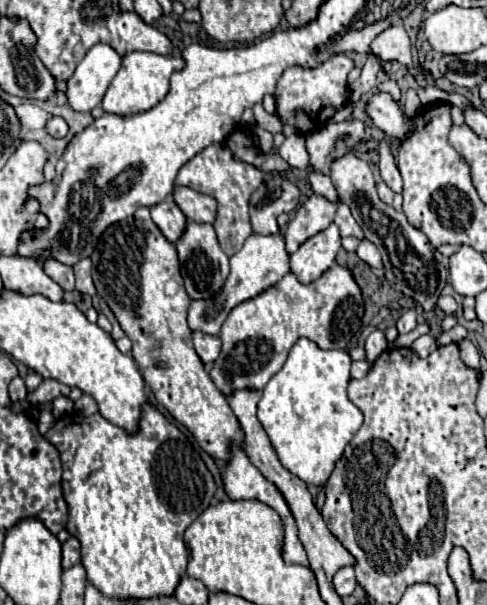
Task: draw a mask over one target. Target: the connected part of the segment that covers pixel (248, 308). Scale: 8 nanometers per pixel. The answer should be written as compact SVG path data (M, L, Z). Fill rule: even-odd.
M335 266L319 280L301 284L293 274L283 276L271 290L259 294L251 302L243 302L231 310L221 328L221 354L213 362L211 380L221 394L231 396L237 390L261 390L273 374L283 368L291 346L299 338L309 338L321 350L345 350L351 336L359 332L363 316L361 290L351 270Z

